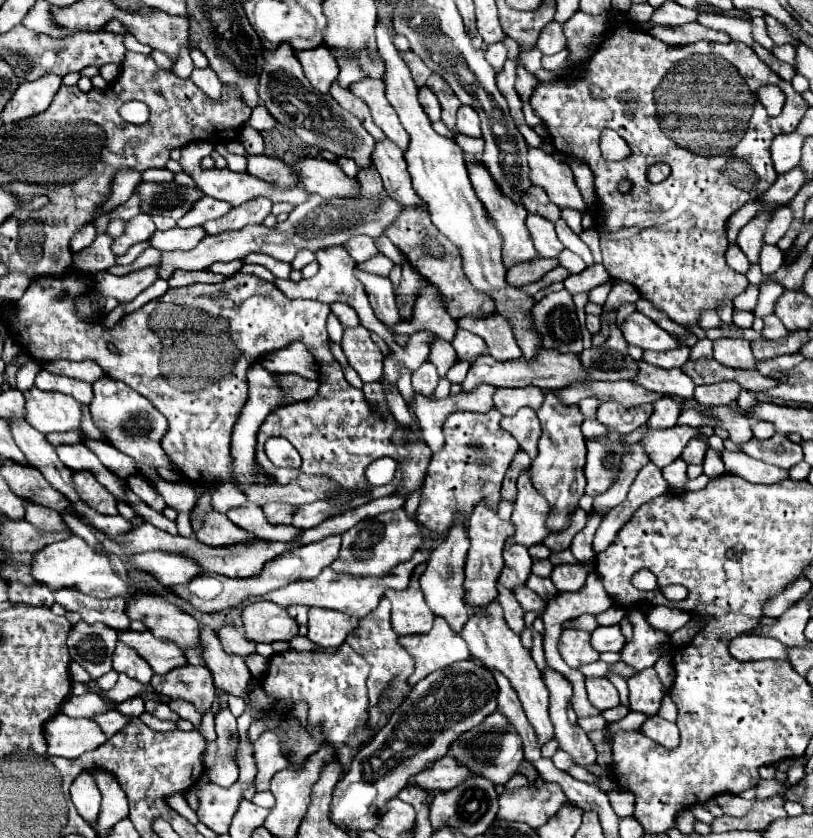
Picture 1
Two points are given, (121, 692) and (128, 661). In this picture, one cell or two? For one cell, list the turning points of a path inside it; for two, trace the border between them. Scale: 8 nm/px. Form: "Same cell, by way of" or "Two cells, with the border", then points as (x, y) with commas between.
Two cells, with the border (118, 674), (125, 673), (127, 677), (135, 679), (135, 681), (139, 681), (140, 684), (150, 684)

